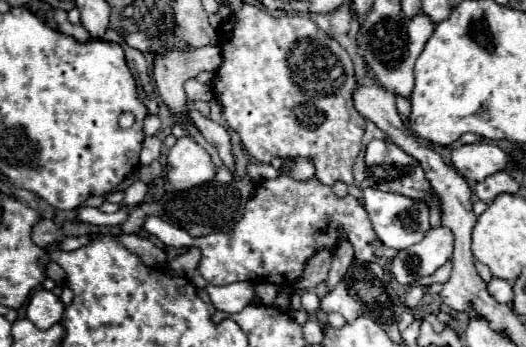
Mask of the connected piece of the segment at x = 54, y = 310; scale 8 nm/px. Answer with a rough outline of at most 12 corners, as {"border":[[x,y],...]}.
{"border":[[37,289],[27,305],[27,319],[39,329],[61,323],[63,301]]}

